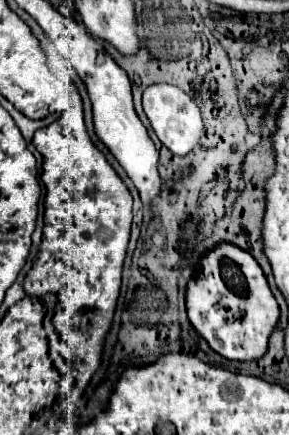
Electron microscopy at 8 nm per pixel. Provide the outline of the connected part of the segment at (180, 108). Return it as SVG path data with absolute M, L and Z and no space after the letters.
M154 83L144 91L142 103L144 103L144 113L148 115L154 133L174 155L178 157L188 155L198 145L200 137L204 135L204 125L202 125L200 107L188 93L184 93L180 87L170 85L170 83Z

